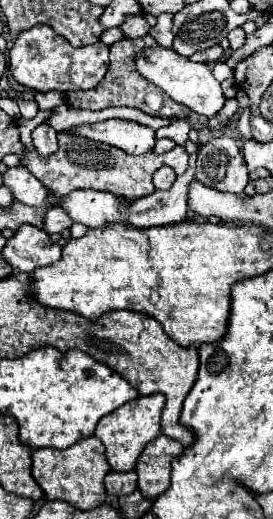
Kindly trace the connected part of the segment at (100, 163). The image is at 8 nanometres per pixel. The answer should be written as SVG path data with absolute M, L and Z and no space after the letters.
M59 133L59 151L47 159L39 157L35 151L25 155L25 165L29 171L45 183L47 189L53 193L69 193L73 189L97 189L97 191L111 191L115 195L135 199L149 195L153 191L153 173L169 165L177 175L183 175L189 167L189 153L183 147L175 147L167 153L155 153L153 149L143 155L131 155L123 149L115 149L113 145L89 141L85 137L75 137L69 133Z

